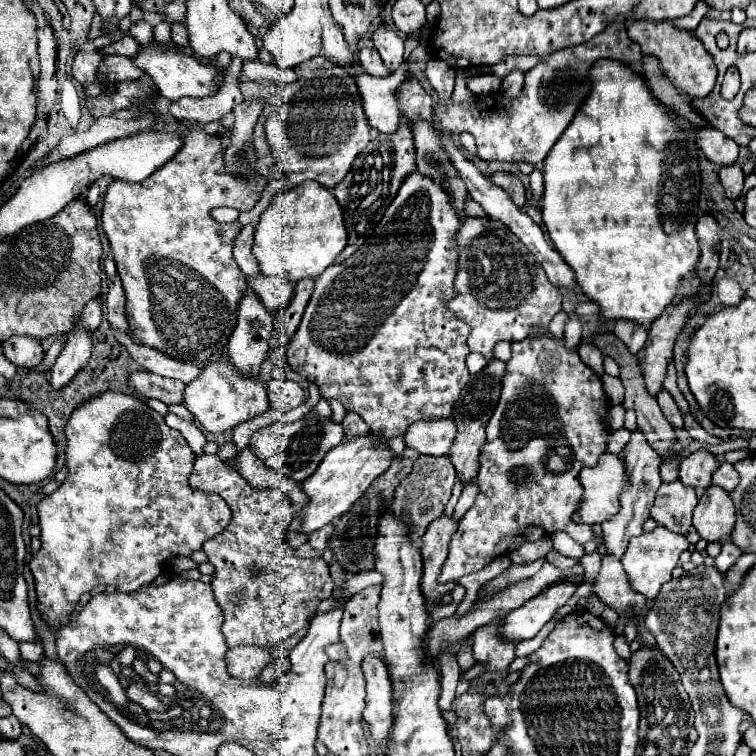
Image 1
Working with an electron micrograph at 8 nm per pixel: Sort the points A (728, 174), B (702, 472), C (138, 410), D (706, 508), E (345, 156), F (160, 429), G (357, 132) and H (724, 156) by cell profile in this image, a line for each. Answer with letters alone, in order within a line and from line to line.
A
B
C F
D
E G
H

